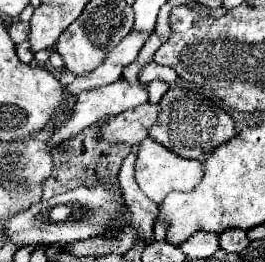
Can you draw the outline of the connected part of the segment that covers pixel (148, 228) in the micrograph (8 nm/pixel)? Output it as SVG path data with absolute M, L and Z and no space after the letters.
M129 154L123 160L121 172L119 172L119 184L123 190L123 198L125 204L131 212L131 224L137 228L137 232L145 238L147 244L151 244L151 236L153 236L153 224L157 220L157 204L151 202L149 198L145 198L133 178L133 166L135 166L135 154Z

